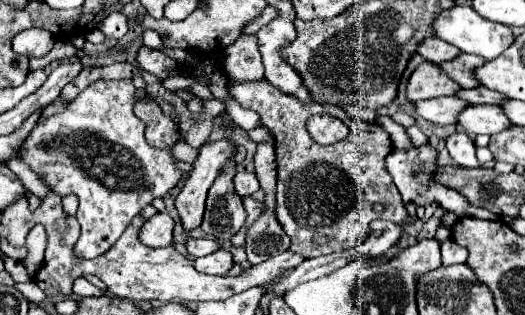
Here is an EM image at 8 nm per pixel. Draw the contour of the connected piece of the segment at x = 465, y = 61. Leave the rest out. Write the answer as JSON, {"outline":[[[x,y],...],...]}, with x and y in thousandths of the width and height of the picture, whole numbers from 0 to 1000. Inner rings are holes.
{"outline":[[[880,168],[865,194],[850,194],[838,213],[842,213],[842,225],[853,232],[857,251],[865,251],[869,263],[876,263],[884,283],[899,283],[899,276],[914,270],[914,257],[903,251],[899,225],[907,225],[907,213],[918,213],[922,200],[926,200],[926,187],[914,187],[910,175]]]}

